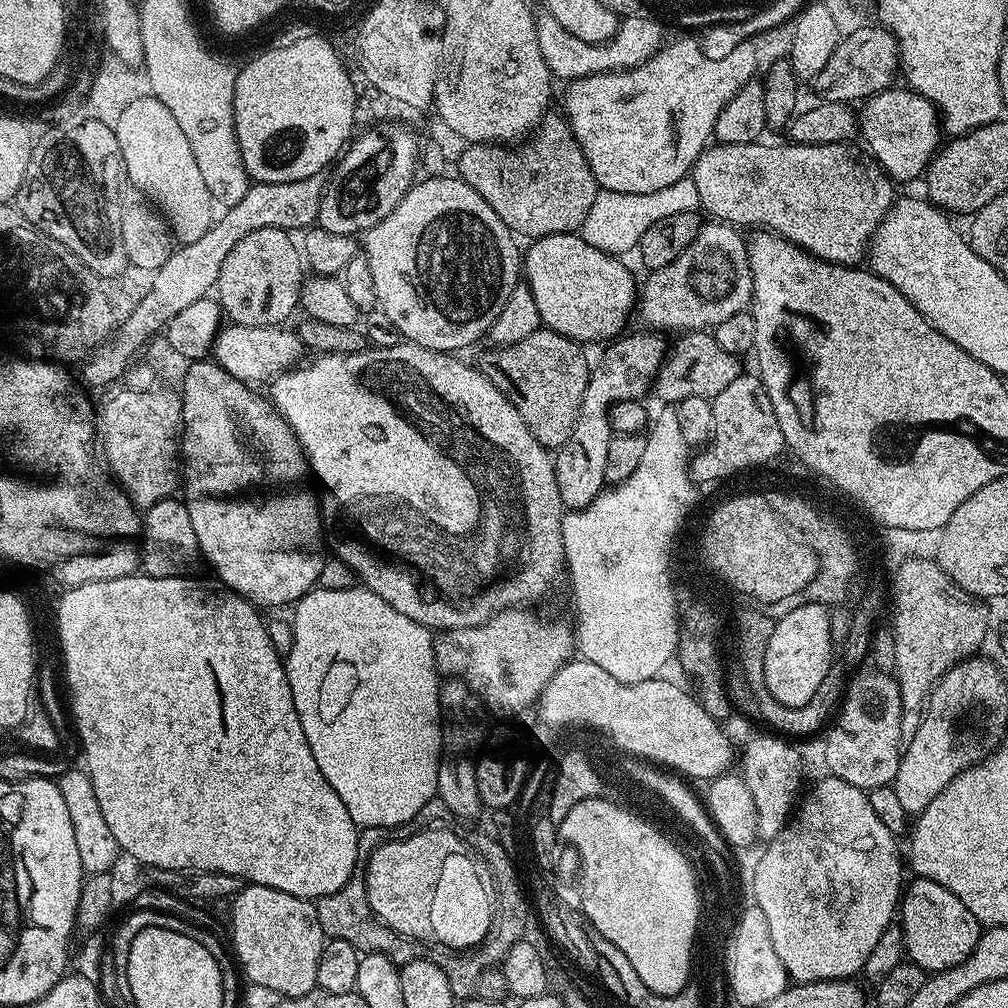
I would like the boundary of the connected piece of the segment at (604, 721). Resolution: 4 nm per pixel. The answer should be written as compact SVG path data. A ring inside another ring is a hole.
M573 658L557 670L550 682L546 682L546 690L542 690L538 701L539 708L544 724L560 722L597 728L596 732L612 739L621 748L621 753L671 770L692 782L716 780L734 764L734 745L723 740L696 704L679 696L675 688L660 678L620 684L618 678L606 674L602 666L594 666L594 662L583 658Z

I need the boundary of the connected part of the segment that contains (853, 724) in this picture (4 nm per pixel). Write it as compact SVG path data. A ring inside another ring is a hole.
M869 670L861 676L853 675L846 685L844 699L838 709L834 723L827 729L828 741L824 744L824 764L831 775L842 778L842 782L850 782L850 786L858 786L865 790L892 784L898 774L902 755L902 694L895 675L886 672Z

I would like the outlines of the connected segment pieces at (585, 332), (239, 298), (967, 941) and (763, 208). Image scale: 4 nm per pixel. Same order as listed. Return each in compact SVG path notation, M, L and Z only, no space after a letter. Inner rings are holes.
M574 232L542 236L529 244L532 245L526 248L522 256L522 272L534 294L534 302L538 302L538 314L543 327L584 346L588 346L591 340L611 341L627 329L624 327L631 316L633 319L638 304L638 280L636 284L631 270L620 261L623 259L619 255L590 246L590 242Z
M266 228L254 230L247 234L227 254L221 264L221 272L217 276L215 291L220 291L218 301L223 309L223 315L233 324L242 326L262 326L275 328L283 325L284 320L292 311L297 311L300 302L300 292L304 289L306 279L306 264L302 259L301 249L291 240L287 231L280 228Z
M916 878L913 881L903 889L898 905L898 925L904 932L907 959L928 974L950 970L950 966L958 966L978 946L982 925L946 886L933 880Z
M851 143L830 146L809 144L722 144L705 148L692 167L691 178L698 186L700 208L709 212L711 219L748 230L767 230L796 244L818 260L831 264L856 266L865 259L882 218L892 209L893 181L887 172L872 159L867 151L852 148Z

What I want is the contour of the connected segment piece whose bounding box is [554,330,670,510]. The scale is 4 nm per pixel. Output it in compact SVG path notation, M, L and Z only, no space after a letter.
M640 330L634 336L621 335L607 345L608 348L591 365L586 394L582 394L582 406L578 410L578 422L570 430L570 438L555 453L556 480L560 484L560 500L565 509L575 510L590 506L606 488L606 453L613 438L612 423L608 413L612 405L623 400L640 400L649 395L656 383L656 376L664 365L669 351L669 341L664 341L659 331Z

